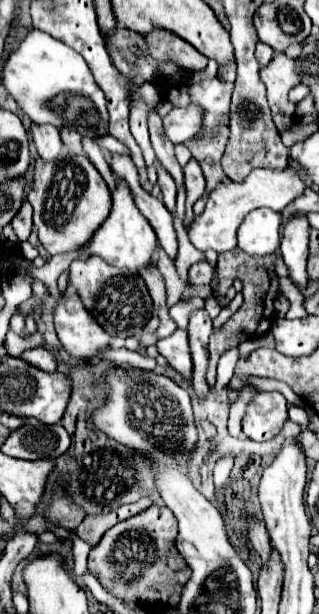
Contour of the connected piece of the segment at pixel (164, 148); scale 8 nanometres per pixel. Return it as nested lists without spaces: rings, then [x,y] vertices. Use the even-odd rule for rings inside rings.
[[[152,112],[148,118],[148,128],[150,128],[150,140],[152,140],[152,148],[156,152],[156,160],[168,170],[168,174],[174,178],[176,186],[180,188],[184,184],[184,174],[182,174],[182,166],[176,162],[174,158],[174,144],[168,142],[164,138],[162,132],[162,118]]]

